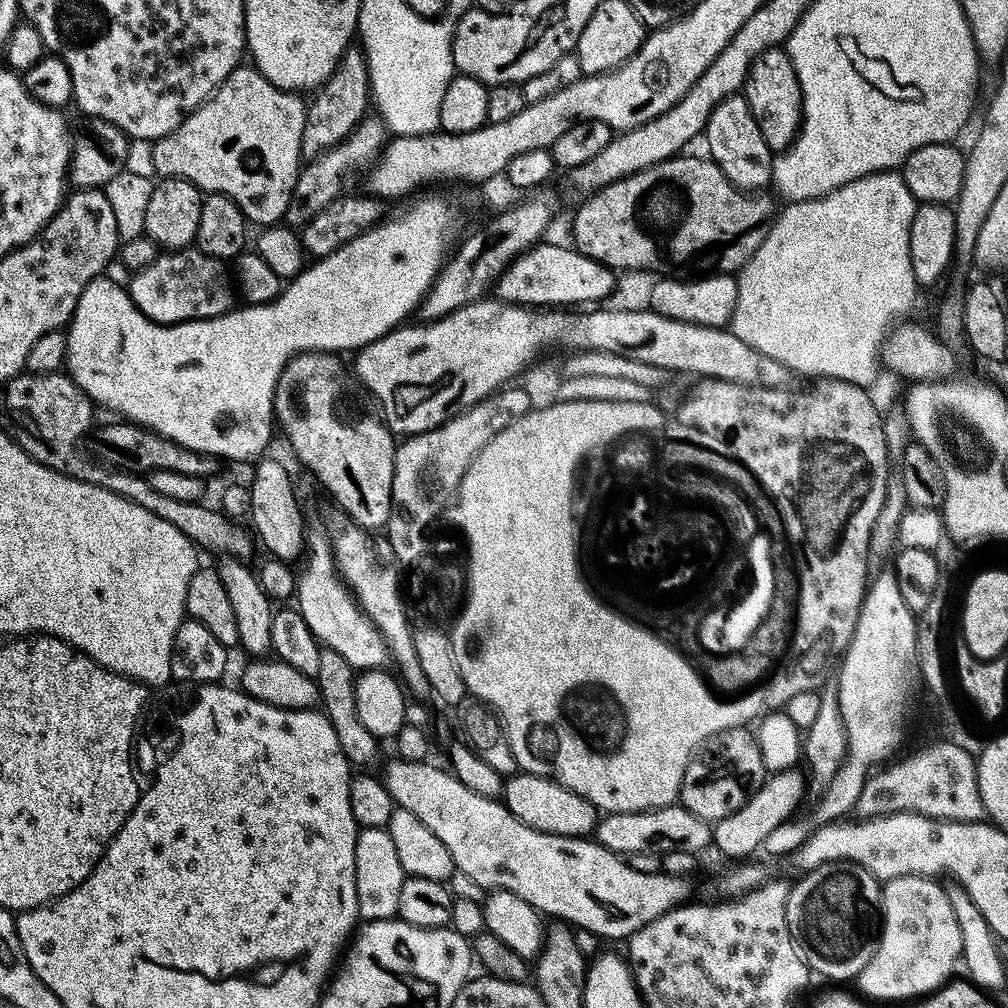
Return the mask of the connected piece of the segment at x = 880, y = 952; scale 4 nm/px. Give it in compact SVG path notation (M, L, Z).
M899 876L883 881L880 890L880 938L866 966L854 977L859 995L872 1000L909 1000L923 998L953 979L952 972L961 963L962 933L954 918L953 907L946 896L944 884L930 876Z

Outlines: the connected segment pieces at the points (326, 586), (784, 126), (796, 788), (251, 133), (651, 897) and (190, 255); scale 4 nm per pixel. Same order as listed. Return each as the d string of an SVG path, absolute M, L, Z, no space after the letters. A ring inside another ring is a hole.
M309 531L306 536L306 555L303 557L302 565L304 569L299 569L296 582L296 595L294 597L295 607L299 608L302 618L306 618L306 626L323 647L330 650L338 650L346 662L354 670L367 670L370 668L384 668L389 663L388 643L382 638L380 631L374 626L374 622L367 614L360 609L356 603L355 596L348 591L348 585L340 578L340 573L336 571L336 560L332 556L332 546L327 535L320 532Z
M783 47L771 48L757 56L748 70L742 95L754 114L754 122L758 122L758 130L762 130L762 138L766 138L766 146L770 146L773 153L783 152L796 139L802 115L802 90Z
M799 767L787 768L781 772L771 773L765 779L764 784L758 789L755 794L745 802L742 807L734 814L726 814L726 818L715 821L712 824L712 844L724 856L729 856L729 861L740 862L745 858L752 858L754 854L757 855L761 851L763 842L773 830L777 829L781 824L786 823L788 820L793 819L796 807L800 804L800 799L803 798L804 792L806 793L806 776Z
M238 67L234 69L234 71L216 87L215 92L213 92L208 99L203 100L174 131L170 134L166 134L161 140L155 141L155 143L151 145L152 168L157 172L157 177L188 180L194 187L200 189L201 193L211 194L220 192L223 196L230 197L230 199L244 211L245 217L247 217L253 225L279 225L286 214L286 206L290 206L290 194L294 194L294 186L298 182L300 169L302 167L302 157L300 155L300 151L302 150L302 130L306 126L306 114L308 113L306 100L304 99L305 97L303 95L294 92L284 92L278 86L274 86L261 72L257 72L255 67Z
M399 758L392 761L382 771L386 790L390 790L393 805L410 810L417 818L422 818L430 830L450 850L456 867L462 874L470 874L478 886L486 890L501 888L513 891L524 898L530 906L545 917L555 918L569 926L585 928L599 938L609 936L612 940L623 941L633 936L646 922L654 922L662 914L687 901L692 892L689 881L682 876L667 876L663 870L654 874L642 874L628 865L625 857L606 850L592 838L579 836L555 836L526 826L499 800L491 796L474 794L467 786L462 786L451 771L439 768L433 762L406 762Z
M186 247L183 249L173 249L160 255L154 263L139 269L128 282L129 296L136 306L147 317L150 317L158 324L184 323L187 320L204 320L210 317L225 315L234 304L232 301L232 286L226 272L225 265L212 256L204 255L199 249Z

